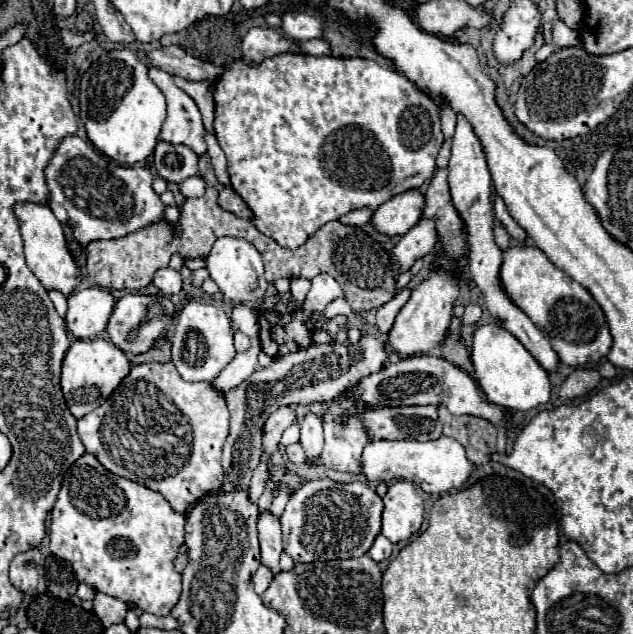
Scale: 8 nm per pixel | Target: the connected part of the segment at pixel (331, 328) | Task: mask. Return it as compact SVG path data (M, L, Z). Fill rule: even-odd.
M335 316L335 318L327 320L327 324L323 326L323 330L331 332L331 336L335 338L335 334L337 334L339 330L343 330L343 328L345 328L345 322L347 322L347 318L345 318L345 316Z

